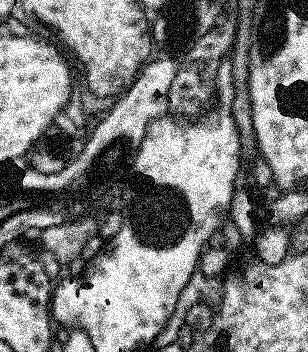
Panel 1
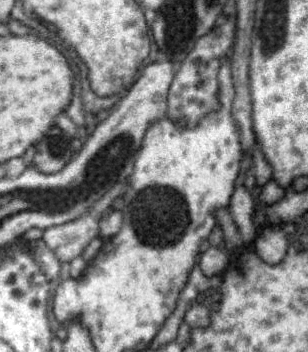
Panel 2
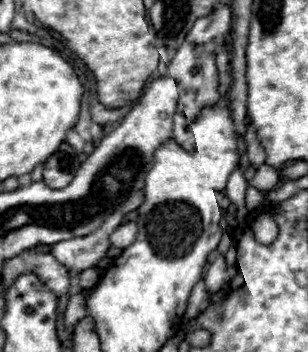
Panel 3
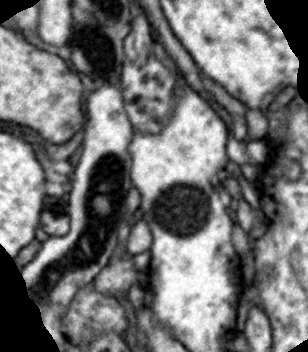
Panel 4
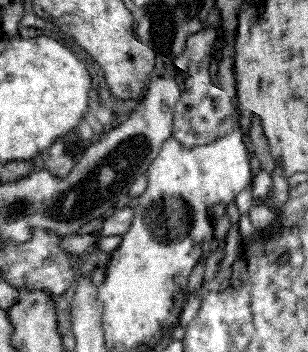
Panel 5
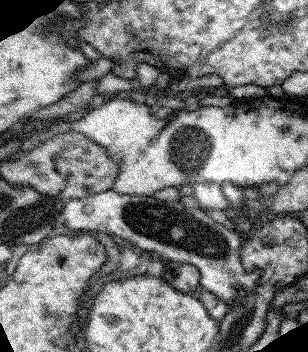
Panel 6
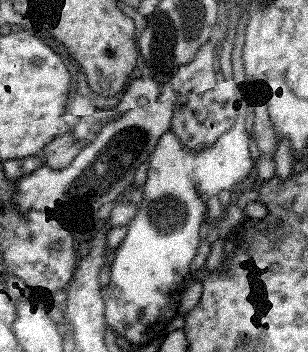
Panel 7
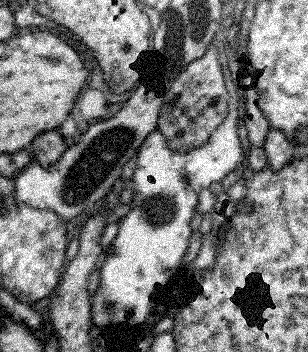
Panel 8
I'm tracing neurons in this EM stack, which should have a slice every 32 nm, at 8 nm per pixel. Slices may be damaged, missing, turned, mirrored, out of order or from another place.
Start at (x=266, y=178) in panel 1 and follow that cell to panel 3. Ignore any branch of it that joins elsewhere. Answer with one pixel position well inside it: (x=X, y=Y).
(x=257, y=154)

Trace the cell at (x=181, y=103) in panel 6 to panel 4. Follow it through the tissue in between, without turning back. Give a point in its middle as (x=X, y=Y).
(x=232, y=184)

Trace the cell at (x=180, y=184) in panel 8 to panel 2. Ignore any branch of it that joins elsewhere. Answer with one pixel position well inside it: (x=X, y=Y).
(x=184, y=174)

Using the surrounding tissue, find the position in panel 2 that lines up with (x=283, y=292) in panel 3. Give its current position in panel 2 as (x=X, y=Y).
(x=288, y=309)

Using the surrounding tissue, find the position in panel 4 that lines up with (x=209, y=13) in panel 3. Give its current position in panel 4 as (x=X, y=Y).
(x=129, y=28)

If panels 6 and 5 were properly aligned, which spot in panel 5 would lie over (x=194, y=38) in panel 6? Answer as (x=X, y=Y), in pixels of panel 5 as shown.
(x=273, y=286)

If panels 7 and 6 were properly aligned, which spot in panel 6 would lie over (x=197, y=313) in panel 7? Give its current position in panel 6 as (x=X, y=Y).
(x=260, y=81)

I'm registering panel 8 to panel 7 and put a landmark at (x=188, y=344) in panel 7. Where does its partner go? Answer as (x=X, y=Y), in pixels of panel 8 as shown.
(x=178, y=346)

